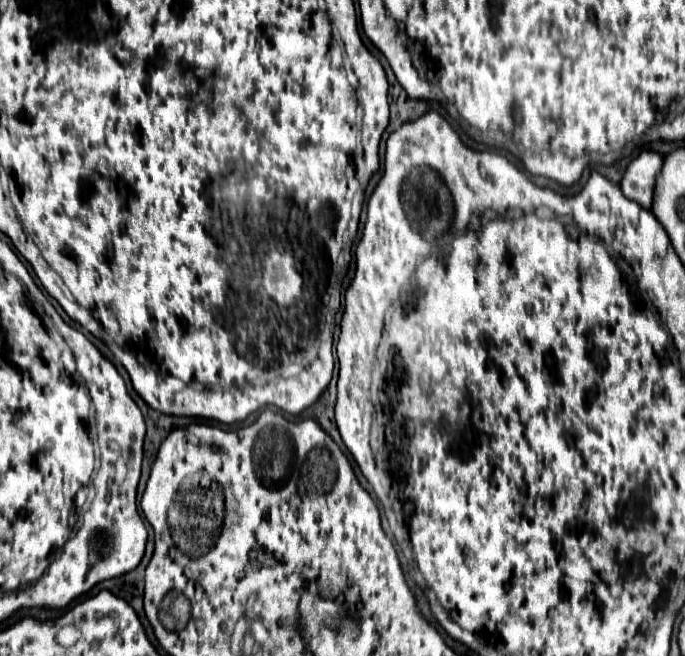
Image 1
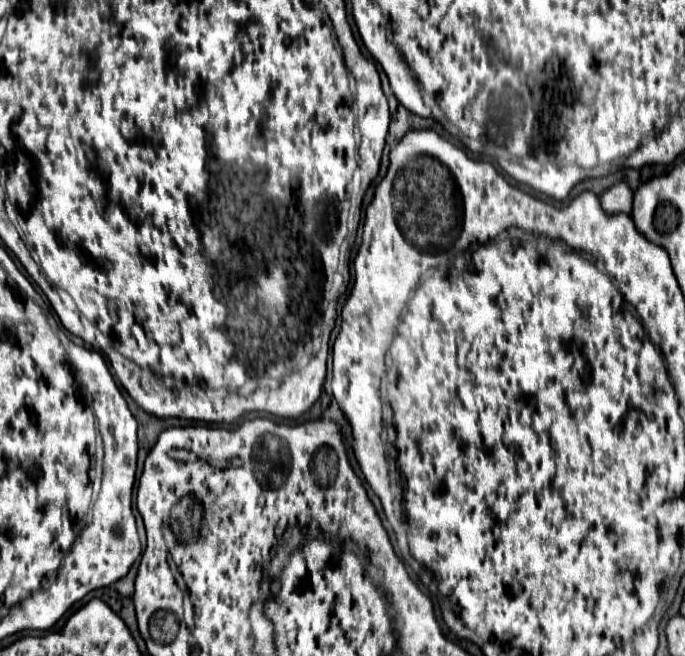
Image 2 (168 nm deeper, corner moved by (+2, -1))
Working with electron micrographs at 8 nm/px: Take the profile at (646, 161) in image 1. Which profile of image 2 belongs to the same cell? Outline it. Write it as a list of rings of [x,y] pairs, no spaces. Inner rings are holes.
[[[619,181],[617,185],[609,187],[601,195],[603,209],[607,213],[631,213],[633,209],[633,189],[629,187],[627,181]]]

